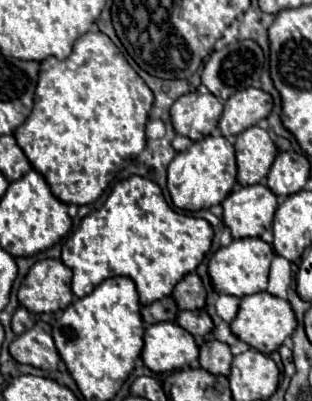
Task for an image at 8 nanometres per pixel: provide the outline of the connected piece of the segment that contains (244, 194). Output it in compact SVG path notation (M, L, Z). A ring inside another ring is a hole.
M248 185L222 201L222 221L234 239L260 237L272 227L276 195L266 185Z

